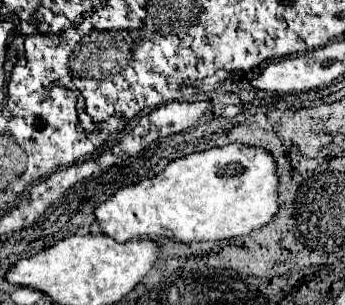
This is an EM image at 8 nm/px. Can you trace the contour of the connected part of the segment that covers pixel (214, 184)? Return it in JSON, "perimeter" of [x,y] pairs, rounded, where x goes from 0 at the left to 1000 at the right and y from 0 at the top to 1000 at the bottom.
{"perimeter":[[[661,472],[638,485],[609,485],[591,498],[562,498],[499,525],[464,570],[446,584],[412,590],[383,610],[359,610],[313,656],[290,662],[267,702],[296,754],[296,767],[371,793],[394,780],[475,774],[499,793],[586,793],[586,787],[655,787],[684,774],[713,774],[730,754],[777,734],[806,695],[806,577],[800,525],[765,485],[730,485],[701,472]]]}

